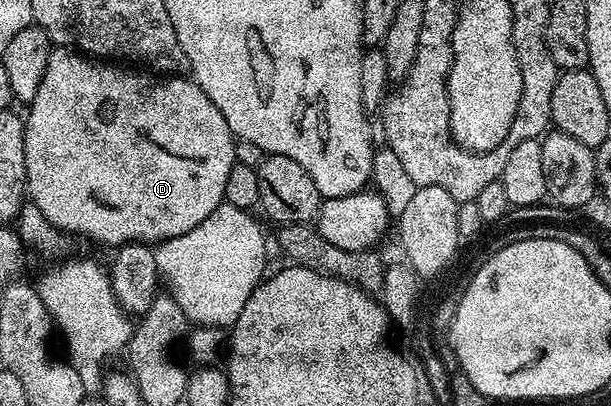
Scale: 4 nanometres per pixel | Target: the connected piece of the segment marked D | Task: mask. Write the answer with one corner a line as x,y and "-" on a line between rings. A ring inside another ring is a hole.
56,45
49,56
41,88
37,88
37,96
33,96
28,110
31,111
28,114
26,112
24,125
26,193
29,195
29,201
41,210
45,220
68,235
84,234
95,242
104,242
105,245
111,246
110,248
118,248
129,242
158,244
177,236
185,236
185,232
197,228
197,224
201,224
201,220
205,220
209,212
216,210
225,201
225,184
229,180
229,172
236,164
236,137
231,133
229,124
217,108
217,104
213,104
213,100
209,100
206,92
190,77
156,76
139,68
108,64
98,57
88,56
70,46

